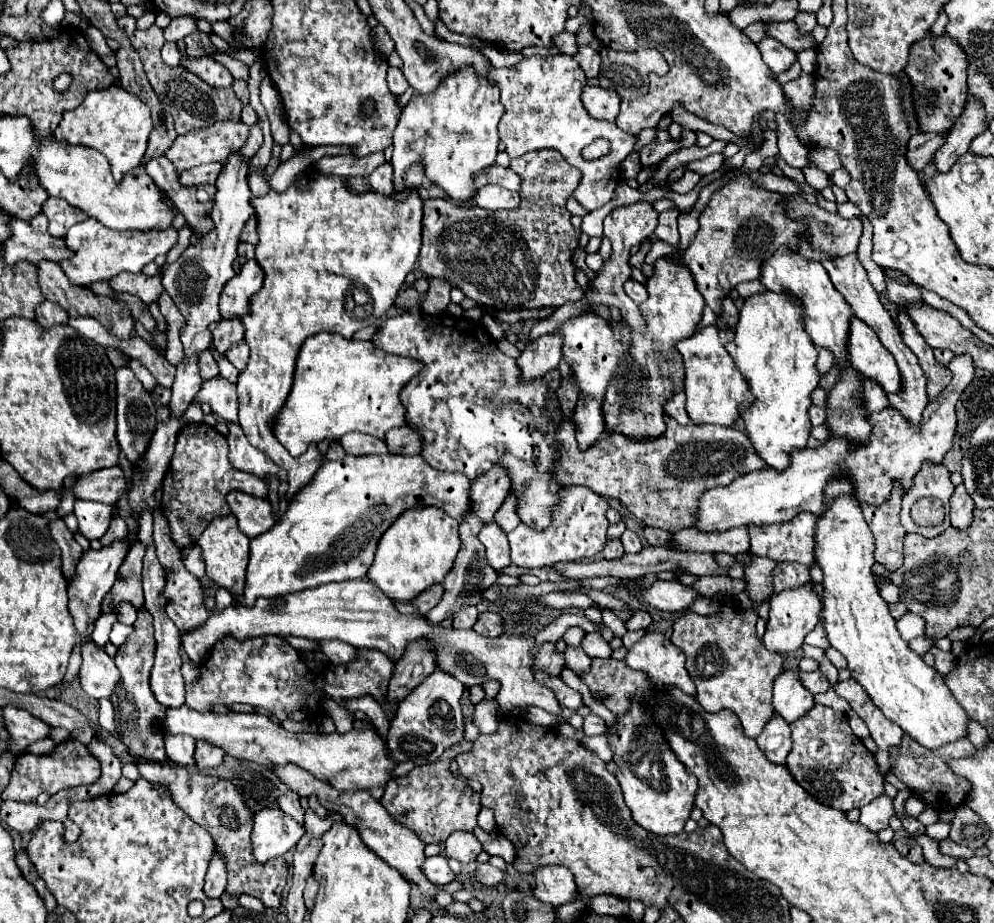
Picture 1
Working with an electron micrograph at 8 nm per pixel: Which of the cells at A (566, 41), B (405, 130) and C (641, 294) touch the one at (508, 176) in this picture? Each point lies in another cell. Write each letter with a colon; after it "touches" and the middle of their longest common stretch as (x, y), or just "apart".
A: apart
B: touches (477, 173)
C: apart

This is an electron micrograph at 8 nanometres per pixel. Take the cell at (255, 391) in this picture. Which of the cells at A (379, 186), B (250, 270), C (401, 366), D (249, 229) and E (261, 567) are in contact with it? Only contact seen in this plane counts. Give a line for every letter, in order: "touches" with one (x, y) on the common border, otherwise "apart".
A: touches (383, 194)
B: touches (257, 291)
C: touches (287, 397)
D: touches (256, 230)
E: touches (309, 479)

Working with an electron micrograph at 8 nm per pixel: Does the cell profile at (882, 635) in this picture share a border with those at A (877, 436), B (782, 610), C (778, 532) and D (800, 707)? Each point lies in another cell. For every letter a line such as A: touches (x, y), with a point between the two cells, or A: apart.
A: touches (832, 478)
B: touches (821, 609)
C: touches (813, 539)
D: apart

